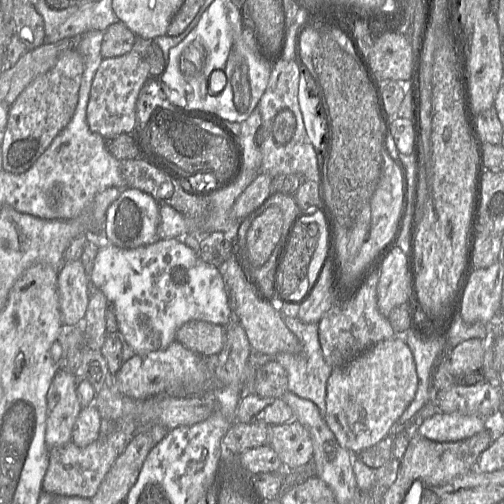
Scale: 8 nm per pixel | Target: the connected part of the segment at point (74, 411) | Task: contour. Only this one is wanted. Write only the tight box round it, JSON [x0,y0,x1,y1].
[45,369,82,449]

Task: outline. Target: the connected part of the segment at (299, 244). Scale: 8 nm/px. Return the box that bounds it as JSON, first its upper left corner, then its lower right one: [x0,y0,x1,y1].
[278,222,318,297]

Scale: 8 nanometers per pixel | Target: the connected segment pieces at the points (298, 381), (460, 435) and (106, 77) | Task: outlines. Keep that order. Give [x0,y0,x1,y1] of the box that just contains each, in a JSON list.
[[276,315,332,414],[409,412,485,442],[86,51,149,139]]

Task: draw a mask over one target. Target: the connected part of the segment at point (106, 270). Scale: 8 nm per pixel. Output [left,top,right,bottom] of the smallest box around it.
[89,238,231,355]

